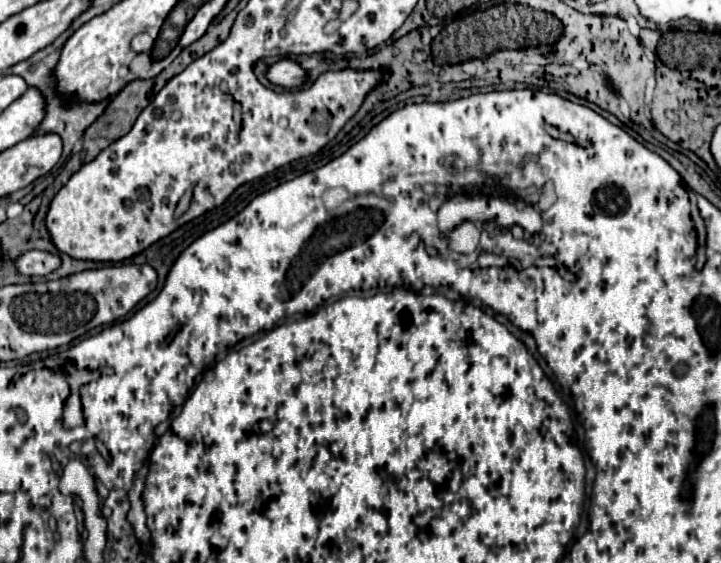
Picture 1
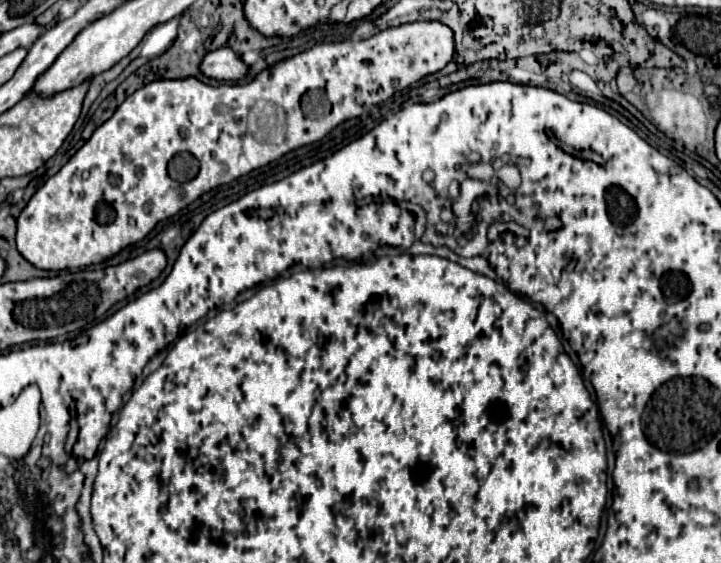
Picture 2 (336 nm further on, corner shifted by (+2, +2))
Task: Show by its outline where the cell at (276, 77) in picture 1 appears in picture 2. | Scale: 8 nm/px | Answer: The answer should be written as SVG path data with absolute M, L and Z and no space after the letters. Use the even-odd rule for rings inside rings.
M224 47L206 53L204 59L200 61L200 71L202 75L216 81L232 81L232 79L242 79L248 67L240 61L240 57L232 49Z

